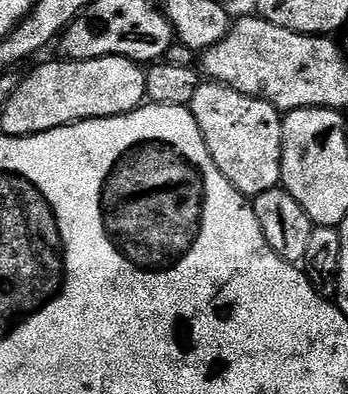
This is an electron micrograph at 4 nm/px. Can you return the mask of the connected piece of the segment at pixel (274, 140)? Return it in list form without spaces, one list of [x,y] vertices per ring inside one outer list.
[[[209,80],[203,81],[200,88],[196,88],[196,96],[192,96],[189,107],[192,116],[196,120],[196,124],[200,128],[200,132],[204,136],[204,144],[208,144],[208,152],[212,156],[212,160],[216,164],[216,168],[220,168],[220,172],[224,172],[224,176],[228,180],[228,184],[232,184],[235,188],[248,199],[254,199],[260,196],[260,192],[268,192],[269,190],[279,189],[282,180],[282,119],[283,115],[272,104],[268,104],[259,98],[253,98],[247,94],[236,92],[232,88],[222,86],[219,82],[212,82]]]

